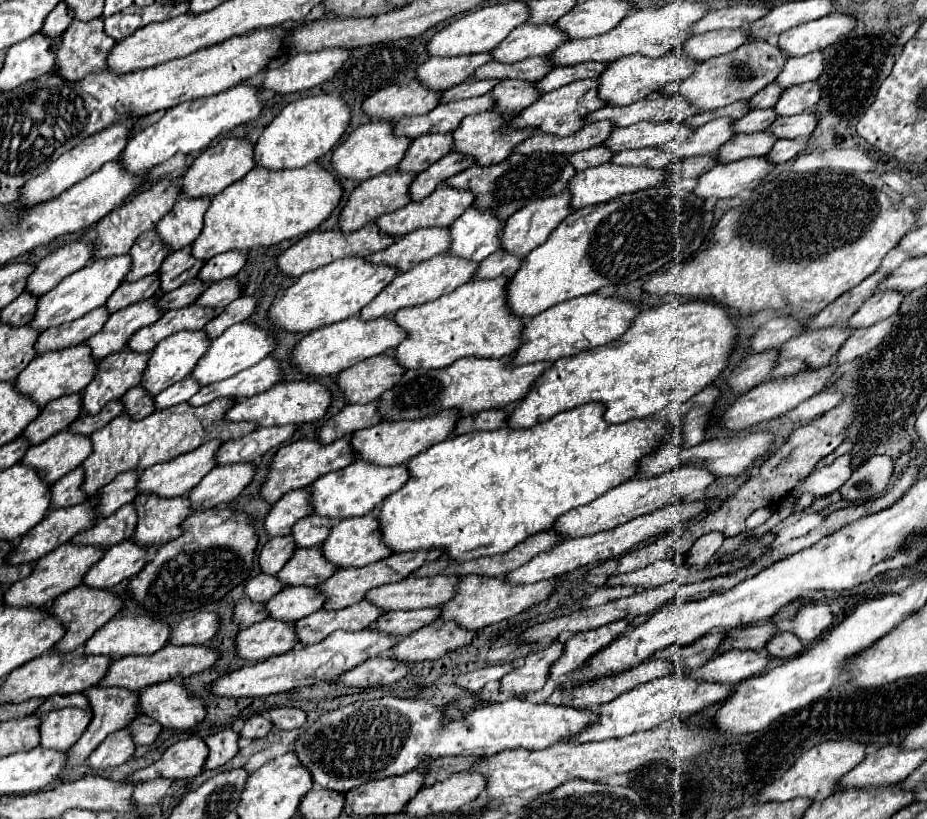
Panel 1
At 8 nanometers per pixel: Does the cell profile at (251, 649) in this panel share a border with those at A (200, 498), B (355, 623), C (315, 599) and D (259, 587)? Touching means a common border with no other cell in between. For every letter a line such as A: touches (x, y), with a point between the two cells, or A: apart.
A: apart
B: touches (296, 634)
C: touches (281, 620)
D: apart

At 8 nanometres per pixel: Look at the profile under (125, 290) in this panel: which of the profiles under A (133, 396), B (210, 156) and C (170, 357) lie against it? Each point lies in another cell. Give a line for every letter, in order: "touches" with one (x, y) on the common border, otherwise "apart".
A: apart
B: apart
C: apart

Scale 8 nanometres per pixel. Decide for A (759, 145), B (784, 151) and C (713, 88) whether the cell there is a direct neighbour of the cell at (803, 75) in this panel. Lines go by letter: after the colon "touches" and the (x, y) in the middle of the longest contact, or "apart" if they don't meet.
A: apart
B: apart
C: touches (782, 68)

